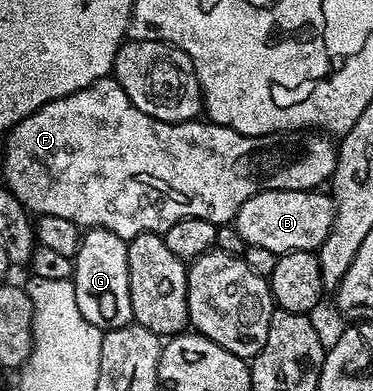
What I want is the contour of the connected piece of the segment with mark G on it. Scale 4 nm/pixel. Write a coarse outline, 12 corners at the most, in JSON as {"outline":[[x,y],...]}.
{"outline":[[80,236],[77,311],[104,331],[132,324],[127,241]]}

